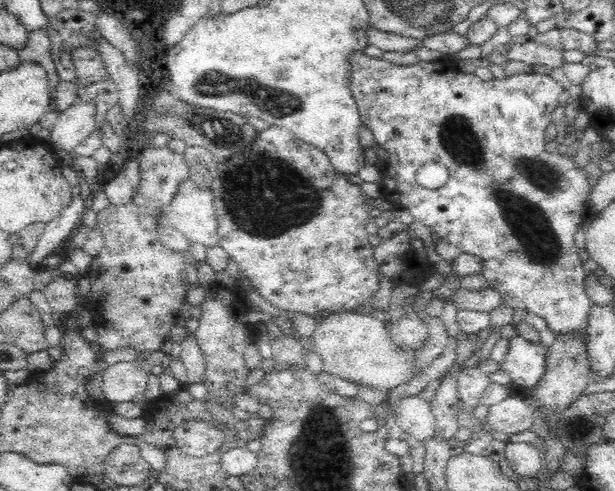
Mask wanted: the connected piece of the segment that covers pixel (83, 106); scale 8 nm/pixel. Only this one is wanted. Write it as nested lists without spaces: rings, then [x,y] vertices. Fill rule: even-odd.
[[[78,100],[64,109],[50,131],[49,145],[56,145],[75,155],[75,147],[96,130],[96,113],[95,103],[89,101]]]

